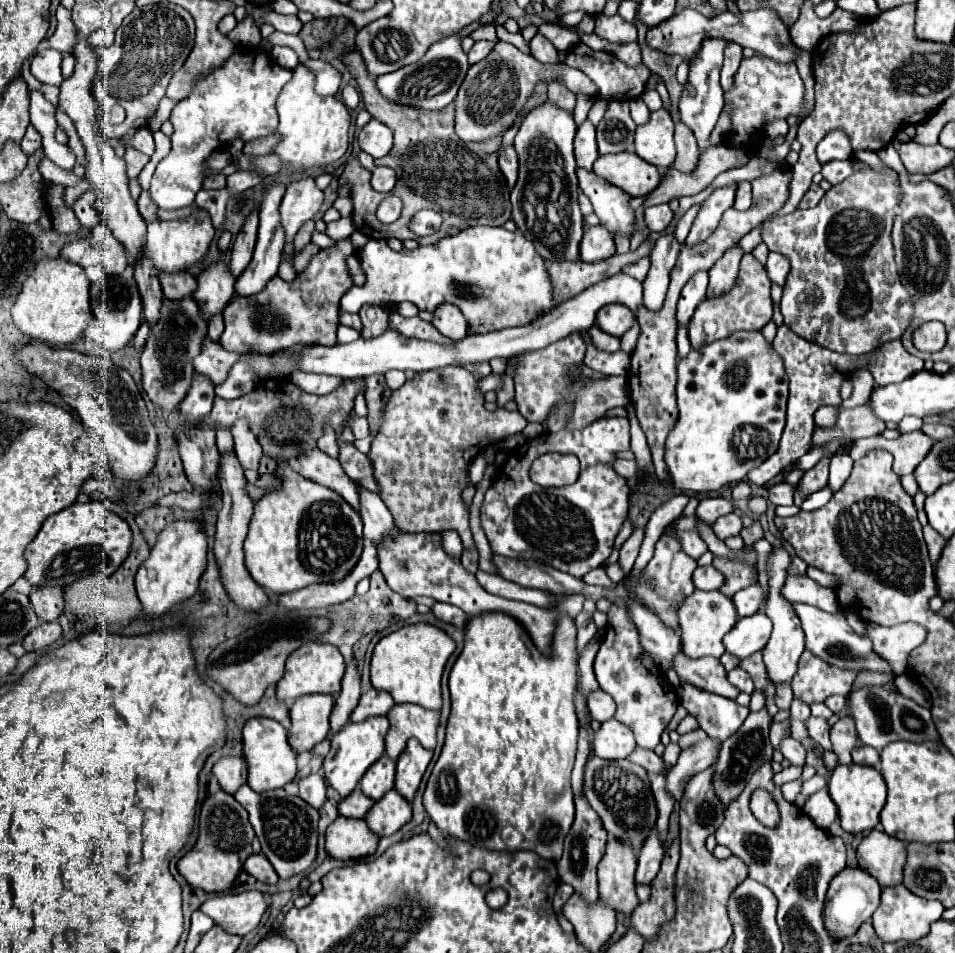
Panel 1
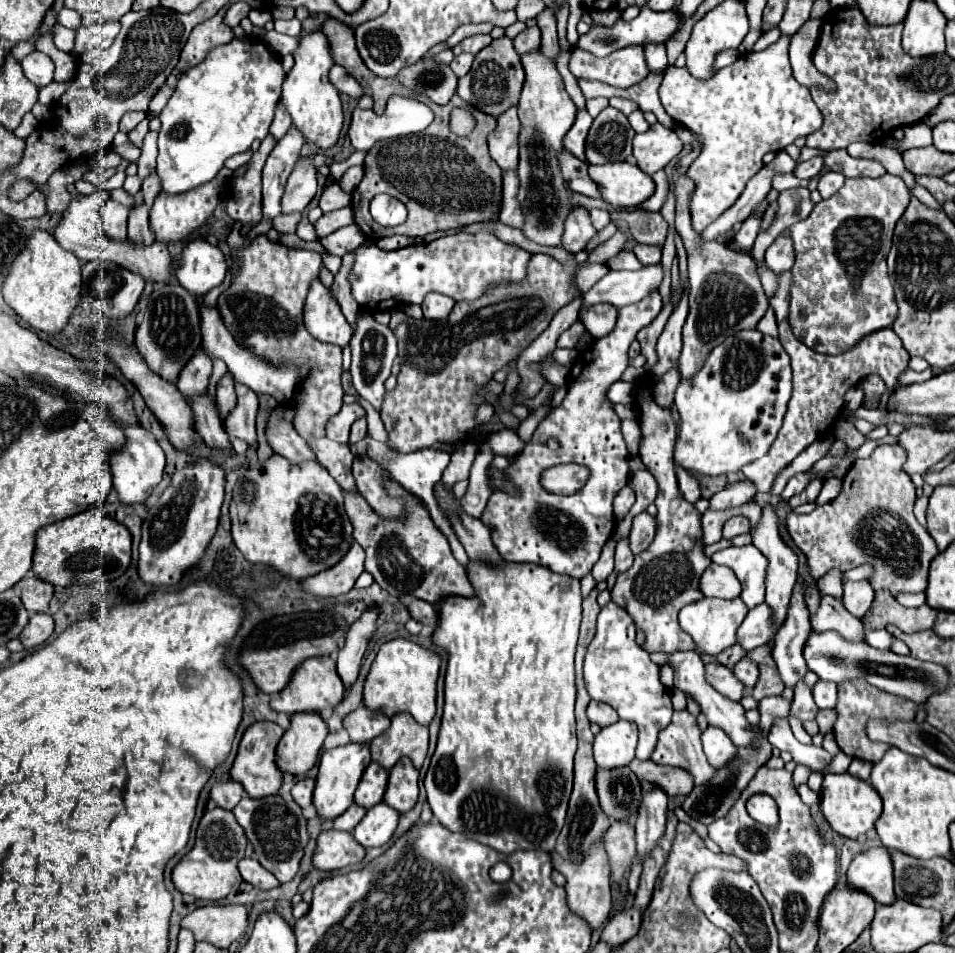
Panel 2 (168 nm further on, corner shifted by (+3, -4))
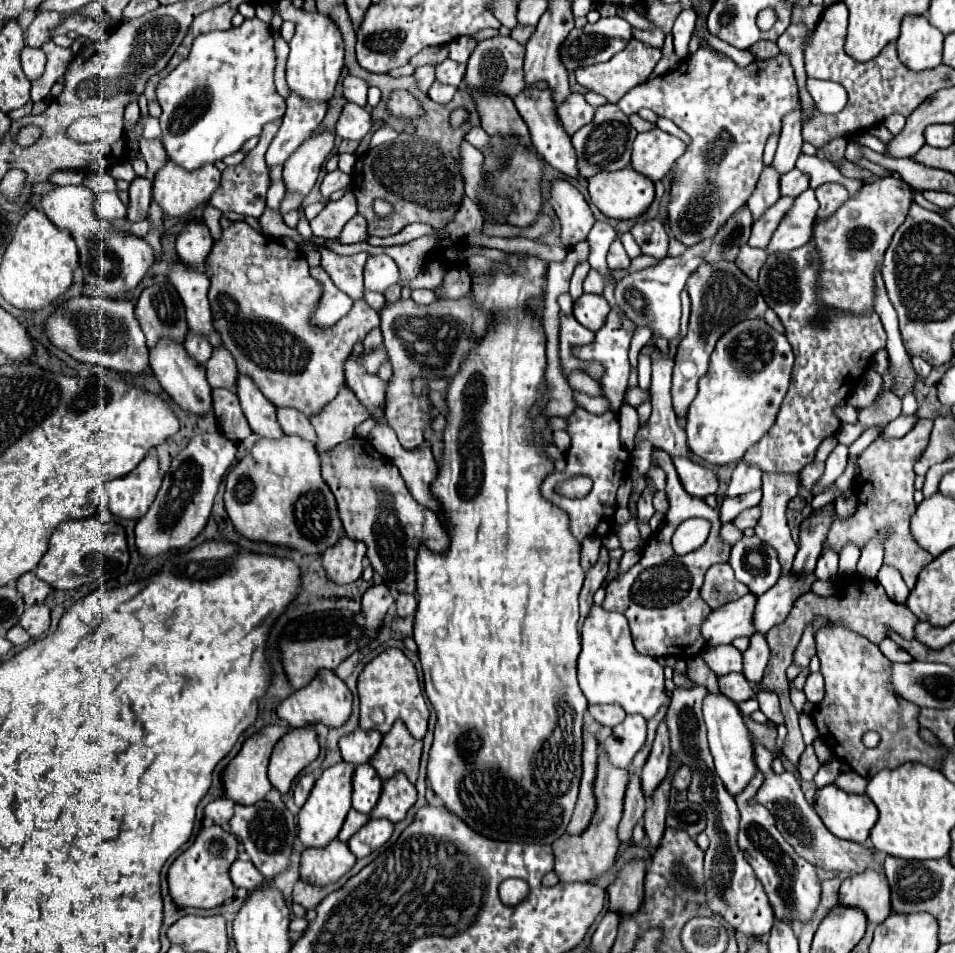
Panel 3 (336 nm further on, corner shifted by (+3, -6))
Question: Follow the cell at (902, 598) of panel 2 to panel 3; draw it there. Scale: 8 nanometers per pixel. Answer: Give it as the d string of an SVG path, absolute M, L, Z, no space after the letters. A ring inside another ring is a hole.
M883 565L883 567L879 569L879 573L877 573L877 581L885 587L887 595L889 595L893 601L905 603L905 599L907 599L907 595L909 595L909 587L905 585L901 573L899 573L895 567Z

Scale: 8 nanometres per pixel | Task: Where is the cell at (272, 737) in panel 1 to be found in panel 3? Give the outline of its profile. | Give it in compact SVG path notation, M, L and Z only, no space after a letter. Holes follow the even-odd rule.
M267 725L261 731L257 731L255 735L251 735L241 751L237 753L235 759L231 759L231 763L225 767L223 771L223 789L225 789L225 797L233 799L237 805L253 805L257 801L261 801L269 791L271 791L271 783L267 779L267 765L269 765L269 755L275 747L275 743L285 735L285 727L281 725Z

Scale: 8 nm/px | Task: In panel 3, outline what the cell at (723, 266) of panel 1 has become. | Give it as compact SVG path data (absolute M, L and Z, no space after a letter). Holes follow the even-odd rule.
M767 165L763 169L761 179L757 183L757 189L749 197L747 205L753 213L753 217L759 219L765 213L765 209L771 207L777 199L779 199L779 175L777 175L777 171L773 171L771 165Z

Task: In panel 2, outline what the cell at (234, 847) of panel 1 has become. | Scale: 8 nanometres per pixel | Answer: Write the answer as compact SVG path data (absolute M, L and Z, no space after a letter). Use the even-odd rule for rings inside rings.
M221 807L205 811L197 827L195 847L173 869L173 883L177 891L205 901L217 901L227 897L243 881L237 871L237 863L243 859L245 847L247 847L245 831L241 829L231 811Z

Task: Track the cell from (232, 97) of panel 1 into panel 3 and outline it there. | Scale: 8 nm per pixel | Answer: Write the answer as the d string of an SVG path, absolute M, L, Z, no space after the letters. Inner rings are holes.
M257 17L245 19L241 27L231 27L229 31L213 31L199 35L193 41L189 57L183 59L155 87L157 101L163 109L161 141L165 145L167 157L187 171L199 169L205 163L215 163L227 155L237 153L247 139L261 133L265 123L283 117L285 99L275 89L273 69L275 69L273 33L271 27Z

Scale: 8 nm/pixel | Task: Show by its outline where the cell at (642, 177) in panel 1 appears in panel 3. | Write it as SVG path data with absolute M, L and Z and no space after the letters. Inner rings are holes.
M625 167L621 171L601 171L597 175L593 175L591 179L587 179L589 183L589 195L591 201L597 205L597 209L609 217L609 219L617 219L617 221L627 221L627 219L637 219L641 217L649 205L655 199L655 187L653 181L641 173L637 173L631 167Z

